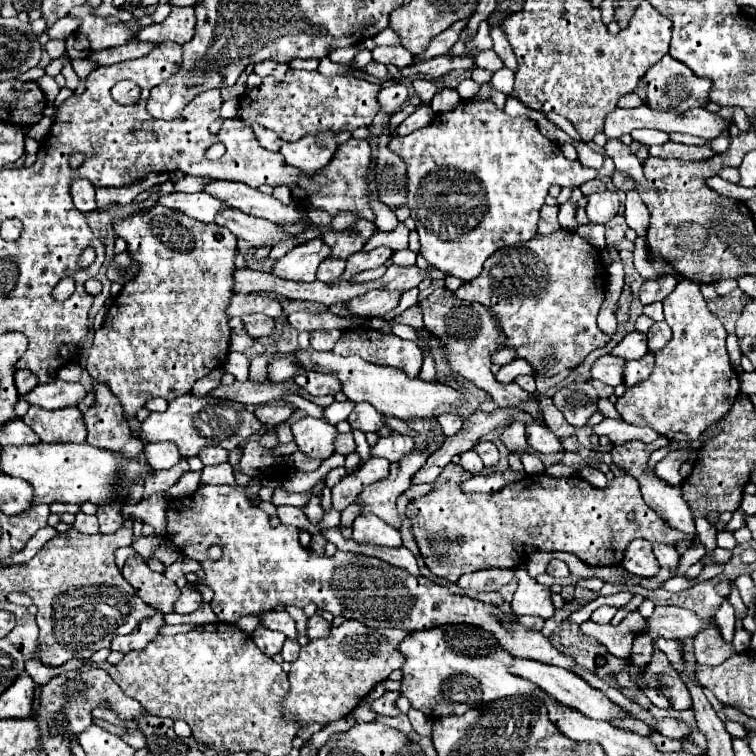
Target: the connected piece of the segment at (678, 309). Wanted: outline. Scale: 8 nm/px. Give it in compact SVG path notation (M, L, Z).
M686 278L680 280L664 300L664 316L672 328L672 340L656 352L652 374L638 386L626 388L614 406L628 424L650 426L668 440L692 442L732 408L740 396L740 378L728 360L728 334L722 322L710 314L700 294L700 284Z

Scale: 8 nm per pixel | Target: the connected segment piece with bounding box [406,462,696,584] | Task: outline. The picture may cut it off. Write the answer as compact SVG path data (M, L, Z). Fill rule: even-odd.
M450 462L442 474L436 478L436 488L414 500L406 508L406 516L412 522L412 532L424 558L424 564L430 572L450 584L456 584L462 574L478 572L486 568L506 568L516 570L526 562L526 548L538 552L568 552L574 554L588 566L618 566L622 564L628 544L636 538L650 542L660 542L666 546L676 546L682 540L694 540L696 536L678 532L670 528L652 508L648 508L638 490L638 482L624 474L608 482L604 490L590 486L584 478L552 478L548 474L528 474L520 482L512 482L494 494L468 494L462 490L462 484L470 480L472 474L462 470L462 466Z

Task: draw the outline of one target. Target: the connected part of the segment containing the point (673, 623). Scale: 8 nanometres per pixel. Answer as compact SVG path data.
M656 606L654 614L646 620L646 626L636 634L650 634L652 640L668 638L668 640L684 640L688 636L696 636L706 626L714 622L700 620L694 612L678 606Z

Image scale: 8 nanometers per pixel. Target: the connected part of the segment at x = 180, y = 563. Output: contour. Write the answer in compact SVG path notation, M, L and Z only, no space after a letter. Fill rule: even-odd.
M180 558L180 560L176 560L172 566L168 566L164 574L166 574L170 580L176 580L176 578L186 576L186 574L190 574L190 572L198 572L200 568L202 568L200 562L190 560L190 558Z

